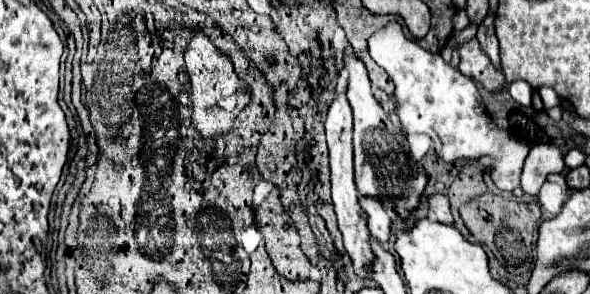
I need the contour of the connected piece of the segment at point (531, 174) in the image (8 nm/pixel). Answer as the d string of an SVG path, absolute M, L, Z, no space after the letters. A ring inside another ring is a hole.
M536 144L530 150L530 156L524 160L522 168L522 190L530 196L536 196L546 176L560 172L564 168L564 156L556 144Z

